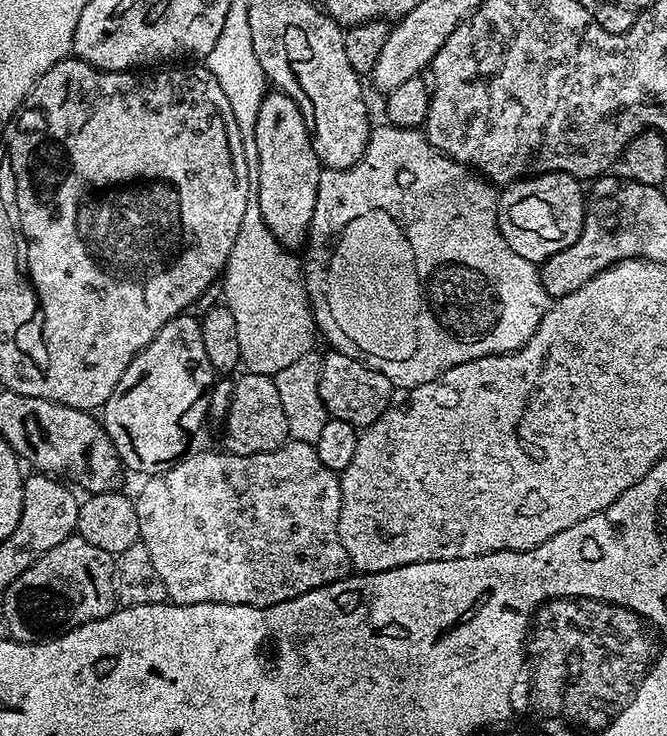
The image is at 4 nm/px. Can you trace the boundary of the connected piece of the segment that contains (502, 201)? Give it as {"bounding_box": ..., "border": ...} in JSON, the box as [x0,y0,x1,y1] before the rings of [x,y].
{"bounding_box":[496,172,586,266],"border":[[[543,172],[541,176],[529,176],[507,185],[499,193],[496,217],[502,238],[514,250],[537,266],[554,254],[574,246],[584,231],[586,192],[581,181],[565,172]]]}

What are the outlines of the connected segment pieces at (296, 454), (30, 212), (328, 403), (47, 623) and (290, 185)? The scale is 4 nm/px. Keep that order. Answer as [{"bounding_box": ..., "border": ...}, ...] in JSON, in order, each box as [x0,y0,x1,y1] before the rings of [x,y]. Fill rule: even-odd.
[{"bounding_box":[134,440,353,608],"border":[[[292,440],[282,445],[278,450],[270,450],[262,454],[249,456],[235,456],[233,452],[196,452],[185,455],[175,468],[158,473],[157,476],[147,477],[143,481],[140,493],[135,493],[134,499],[138,510],[138,526],[140,527],[139,543],[150,550],[150,558],[162,583],[166,586],[168,600],[173,604],[241,604],[265,608],[274,606],[278,602],[286,602],[290,598],[298,598],[298,594],[306,594],[315,588],[333,584],[344,579],[353,571],[352,563],[348,561],[346,550],[338,534],[338,522],[342,510],[342,490],[340,478],[326,466],[322,466],[322,458],[318,458],[315,447],[306,442]]]},{"bounding_box":[6,58,253,412],"border":[[[75,58],[58,62],[50,70],[46,70],[46,74],[42,74],[42,78],[38,78],[34,90],[30,90],[30,94],[24,99],[20,109],[17,110],[15,118],[8,124],[6,133],[6,139],[8,139],[6,153],[13,166],[14,180],[17,183],[20,217],[24,216],[24,221],[19,225],[19,235],[23,240],[22,256],[26,261],[28,281],[32,283],[32,288],[36,291],[39,316],[38,322],[31,322],[15,328],[15,331],[12,332],[12,344],[19,348],[16,356],[22,357],[22,360],[31,369],[40,372],[42,391],[32,392],[30,398],[47,398],[50,402],[58,402],[62,406],[70,406],[83,412],[103,409],[104,404],[110,398],[110,394],[114,394],[122,374],[126,374],[126,366],[130,366],[130,362],[134,362],[136,355],[155,338],[158,330],[162,330],[162,326],[166,326],[166,322],[170,322],[175,316],[181,315],[187,309],[184,308],[187,304],[188,307],[195,305],[196,299],[203,294],[206,288],[221,279],[230,250],[234,250],[234,238],[238,238],[238,226],[242,226],[242,217],[246,214],[246,202],[253,196],[250,190],[250,174],[246,170],[246,148],[242,146],[242,130],[238,130],[238,122],[234,119],[234,110],[230,110],[230,102],[226,99],[222,86],[218,86],[218,78],[214,78],[212,71],[206,66],[200,66],[200,68],[176,68],[173,72],[168,72],[165,76],[160,77],[136,75],[140,74],[132,70],[126,72],[102,72],[99,68],[90,66],[85,60]]]},{"bounding_box":[320,350,394,430],"border":[[[335,350],[325,351],[322,357],[320,396],[331,419],[350,422],[358,430],[363,430],[388,411],[393,403],[394,389],[390,378],[386,378],[379,367],[369,368],[365,361],[344,356]]]},{"bounding_box":[2,534,118,644],"border":[[[79,534],[68,536],[54,550],[46,550],[26,574],[10,582],[2,604],[7,635],[19,644],[55,640],[80,624],[106,618],[118,607],[113,553],[98,550],[98,546],[86,542]]]},{"bounding_box":[254,90,322,250],"border":[[[272,90],[264,97],[260,109],[258,110],[258,122],[256,123],[256,153],[260,161],[258,162],[258,190],[254,193],[258,198],[258,202],[262,206],[263,217],[266,218],[266,226],[270,226],[270,230],[278,238],[278,242],[284,245],[289,250],[296,250],[305,243],[308,227],[312,224],[314,218],[314,206],[318,202],[318,182],[320,181],[320,173],[322,171],[322,165],[320,159],[316,157],[316,151],[312,145],[312,133],[310,131],[309,121],[306,119],[306,112],[303,107],[300,108],[295,104],[293,97],[289,93],[279,90]]]}]

